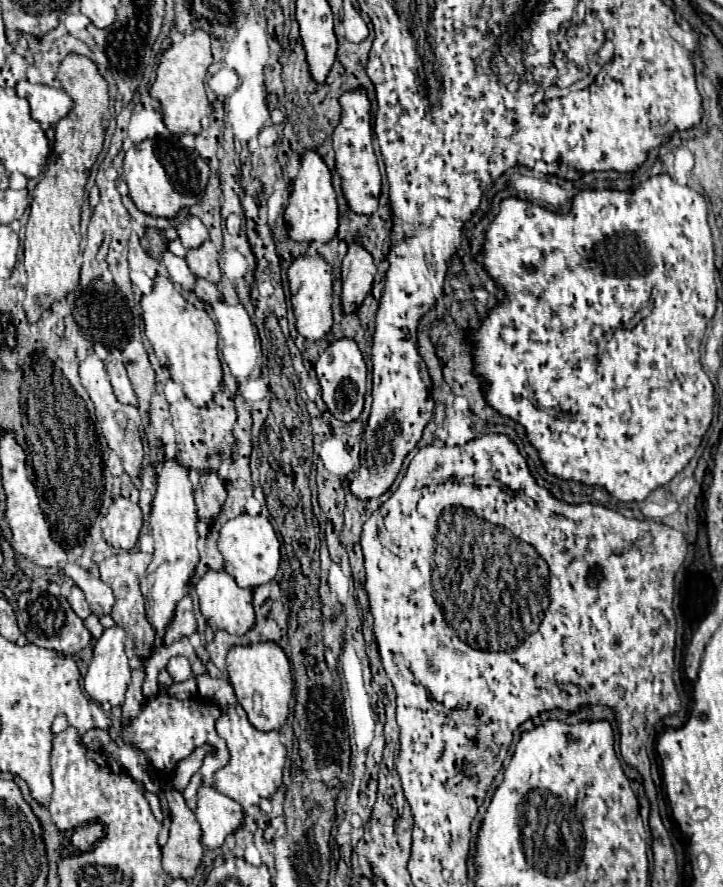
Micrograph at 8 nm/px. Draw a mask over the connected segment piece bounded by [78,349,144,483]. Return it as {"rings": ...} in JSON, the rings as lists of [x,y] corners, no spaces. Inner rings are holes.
{"rings":[[[90,349],[90,353],[86,355],[86,359],[80,363],[80,381],[84,385],[84,389],[88,391],[94,407],[96,407],[96,419],[102,427],[104,439],[108,443],[108,447],[122,459],[124,463],[124,471],[132,477],[132,481],[138,481],[138,473],[140,473],[140,463],[144,457],[144,449],[142,449],[142,439],[140,439],[140,415],[132,405],[122,405],[114,391],[112,385],[108,381],[108,375],[104,371],[104,363],[100,361],[100,357],[96,355],[94,349]]]}

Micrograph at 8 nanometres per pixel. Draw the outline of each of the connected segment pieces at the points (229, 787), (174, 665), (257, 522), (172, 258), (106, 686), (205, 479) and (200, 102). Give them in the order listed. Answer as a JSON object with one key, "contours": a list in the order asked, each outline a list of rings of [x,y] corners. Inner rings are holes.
{"contours":[[[[238,703],[220,709],[224,711],[224,715],[220,715],[220,719],[216,721],[216,731],[226,741],[232,757],[226,767],[214,773],[214,787],[238,801],[244,809],[248,809],[252,805],[258,805],[260,799],[272,797],[280,787],[286,747],[280,743],[278,731],[256,731],[256,727],[250,725],[244,709]]],[[[172,657],[166,665],[166,671],[174,679],[174,683],[186,681],[192,675],[192,667],[190,667],[190,661],[186,657]]],[[[242,513],[234,519],[228,519],[218,537],[218,549],[226,561],[226,569],[232,573],[236,583],[240,587],[258,587],[262,583],[268,583],[280,565],[280,541],[270,525],[270,521],[262,515],[248,515]]],[[[164,251],[162,263],[166,265],[172,283],[178,283],[182,289],[192,291],[192,285],[194,285],[194,279],[196,279],[196,277],[192,275],[192,271],[188,269],[188,265],[186,265],[186,261],[184,261],[182,257],[176,257],[174,253]]],[[[118,625],[104,629],[102,637],[96,641],[94,657],[92,657],[92,663],[90,663],[88,673],[84,677],[84,689],[90,695],[90,699],[94,699],[98,703],[108,701],[110,705],[122,705],[124,703],[126,687],[130,683],[130,665],[128,665],[128,657],[124,653],[124,641],[126,641],[126,633]]],[[[204,471],[198,475],[198,485],[194,489],[196,497],[196,507],[198,507],[198,517],[204,521],[212,521],[226,499],[226,487],[218,479],[216,471]]],[[[194,31],[182,37],[182,41],[172,43],[162,55],[156,69],[156,81],[150,87],[150,97],[160,103],[164,125],[174,135],[198,133],[200,119],[210,113],[210,103],[204,93],[204,77],[212,65],[210,37],[206,31]]]]}

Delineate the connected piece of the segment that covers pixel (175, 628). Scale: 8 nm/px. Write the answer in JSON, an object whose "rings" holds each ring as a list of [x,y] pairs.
{"rings":[[[186,595],[184,599],[178,601],[174,617],[170,619],[166,633],[164,633],[164,645],[172,645],[174,641],[188,637],[196,631],[196,619],[192,613],[192,599]]]}

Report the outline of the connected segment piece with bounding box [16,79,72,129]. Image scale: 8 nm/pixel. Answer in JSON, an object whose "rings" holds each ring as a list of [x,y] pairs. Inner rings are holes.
{"rings":[[[26,79],[16,85],[16,93],[28,99],[32,119],[36,119],[44,129],[52,127],[58,119],[66,117],[72,107],[72,99],[62,89],[48,85],[32,85]]]}

